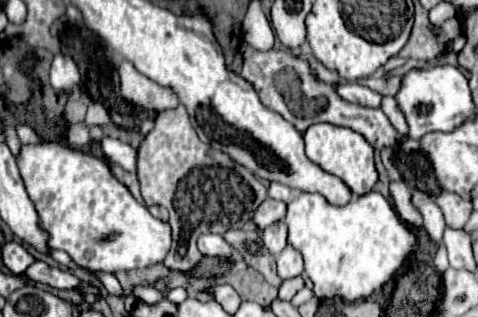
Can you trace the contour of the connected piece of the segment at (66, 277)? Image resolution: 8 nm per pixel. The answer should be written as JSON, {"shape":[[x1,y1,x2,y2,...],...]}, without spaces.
{"shape":[[34,262,32,266,26,268,24,276,30,278,32,282,42,282,60,290,72,290,80,286,80,280,72,272,56,266,48,266,46,262]]}

